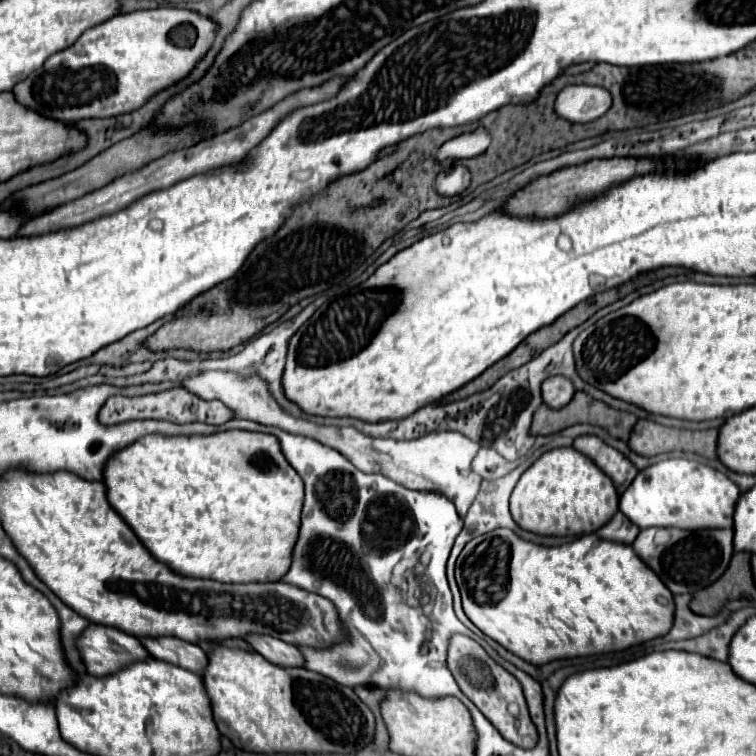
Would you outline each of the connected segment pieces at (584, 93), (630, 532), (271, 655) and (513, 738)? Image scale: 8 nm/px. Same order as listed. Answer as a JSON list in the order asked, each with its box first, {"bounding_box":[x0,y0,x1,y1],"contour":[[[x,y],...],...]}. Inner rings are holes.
[{"bounding_box":[557,86,613,122],"contour":[[[565,86],[557,100],[557,114],[569,122],[591,122],[601,118],[613,104],[609,90],[601,86]]]},{"bounding_box":[597,512,639,544],"contour":[[[617,512],[605,526],[601,526],[597,530],[599,538],[605,540],[613,540],[613,542],[625,542],[625,544],[633,544],[633,540],[639,534],[639,526],[635,526],[625,514]]]},{"bounding_box":[245,634,303,668],"contour":[[[249,634],[245,640],[247,644],[251,644],[253,650],[261,652],[269,662],[277,666],[285,666],[285,668],[303,666],[303,656],[293,644],[287,644],[279,638],[265,636],[265,634]]]},{"bounding_box":[447,634,537,748],"contour":[[[453,634],[449,640],[449,654],[447,654],[447,664],[461,686],[463,694],[475,702],[475,706],[487,716],[487,720],[503,734],[505,740],[521,746],[521,748],[533,748],[537,742],[537,730],[529,718],[527,704],[521,692],[521,684],[517,678],[513,678],[503,666],[499,666],[473,638],[463,636],[463,634]],[[509,704],[515,704],[519,712],[513,716],[509,712]]]}]

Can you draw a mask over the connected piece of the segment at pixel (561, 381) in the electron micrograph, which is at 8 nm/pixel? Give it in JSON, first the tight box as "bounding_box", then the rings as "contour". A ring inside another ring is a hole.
{"bounding_box":[541,376,577,408],"contour":[[[551,376],[543,382],[541,386],[543,390],[543,400],[545,404],[553,406],[553,408],[561,408],[567,406],[567,402],[573,398],[573,394],[577,392],[573,382],[565,376]]]}

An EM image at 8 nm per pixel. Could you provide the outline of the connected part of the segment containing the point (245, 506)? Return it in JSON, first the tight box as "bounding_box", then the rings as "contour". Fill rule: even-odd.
{"bounding_box":[103,430,303,584],"contour":[[[227,430],[215,434],[193,434],[193,436],[165,436],[165,434],[147,434],[137,442],[125,446],[125,450],[117,450],[109,456],[103,468],[103,484],[107,488],[107,500],[111,508],[129,524],[129,528],[137,534],[141,544],[151,552],[151,556],[163,564],[167,564],[173,572],[187,578],[203,578],[217,580],[225,584],[247,584],[247,582],[275,582],[289,568],[289,554],[293,550],[293,542],[297,542],[301,506],[303,506],[303,482],[299,474],[291,468],[285,456],[279,450],[279,440],[273,434],[247,432],[247,430]]]}

